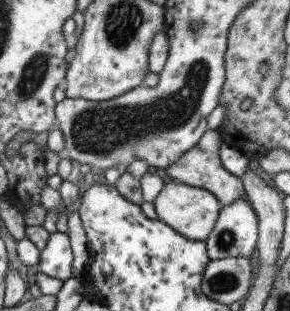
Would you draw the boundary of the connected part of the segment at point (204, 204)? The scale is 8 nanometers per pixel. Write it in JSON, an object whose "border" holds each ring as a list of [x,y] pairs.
{"border":[[[178,181],[164,184],[152,203],[158,220],[191,241],[205,241],[208,238],[221,206],[209,191],[190,187]]]}

